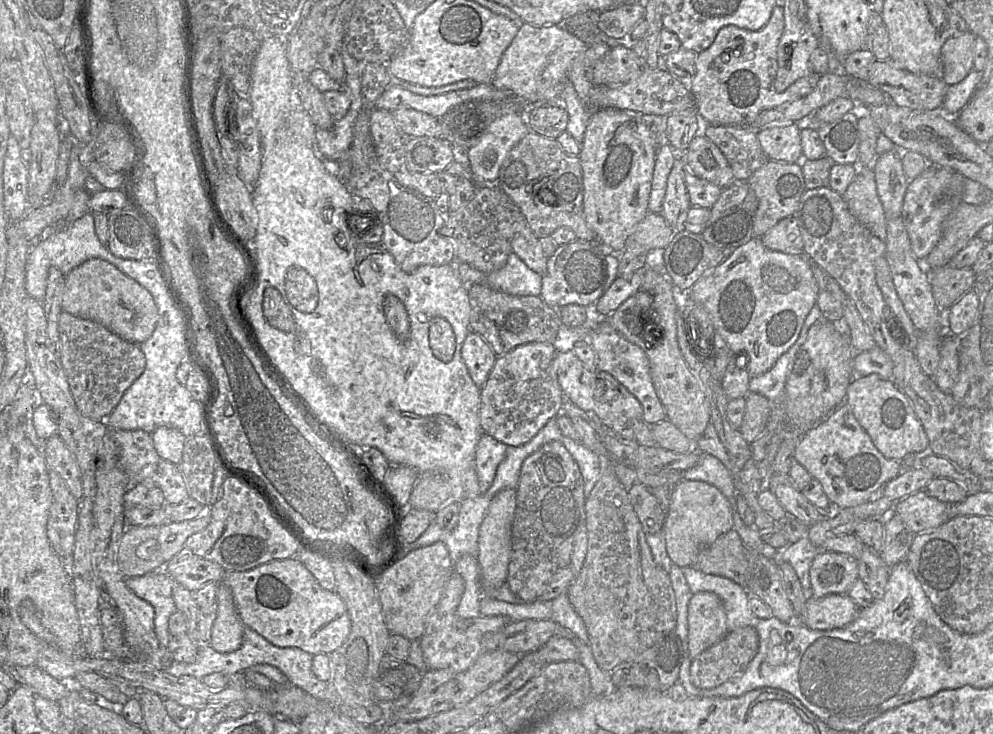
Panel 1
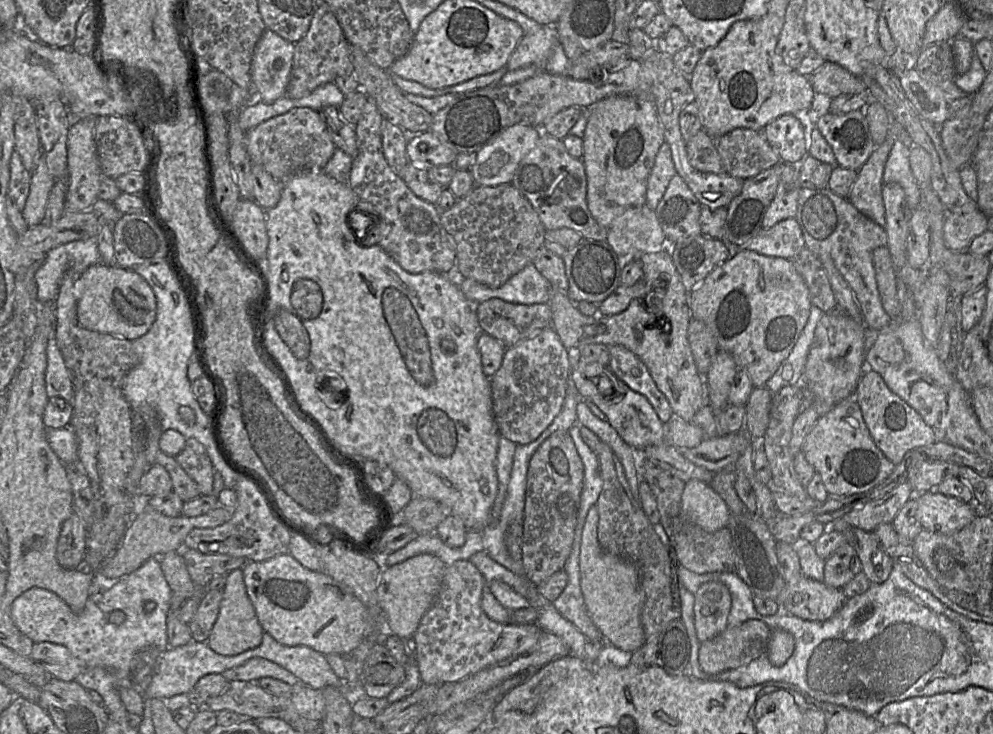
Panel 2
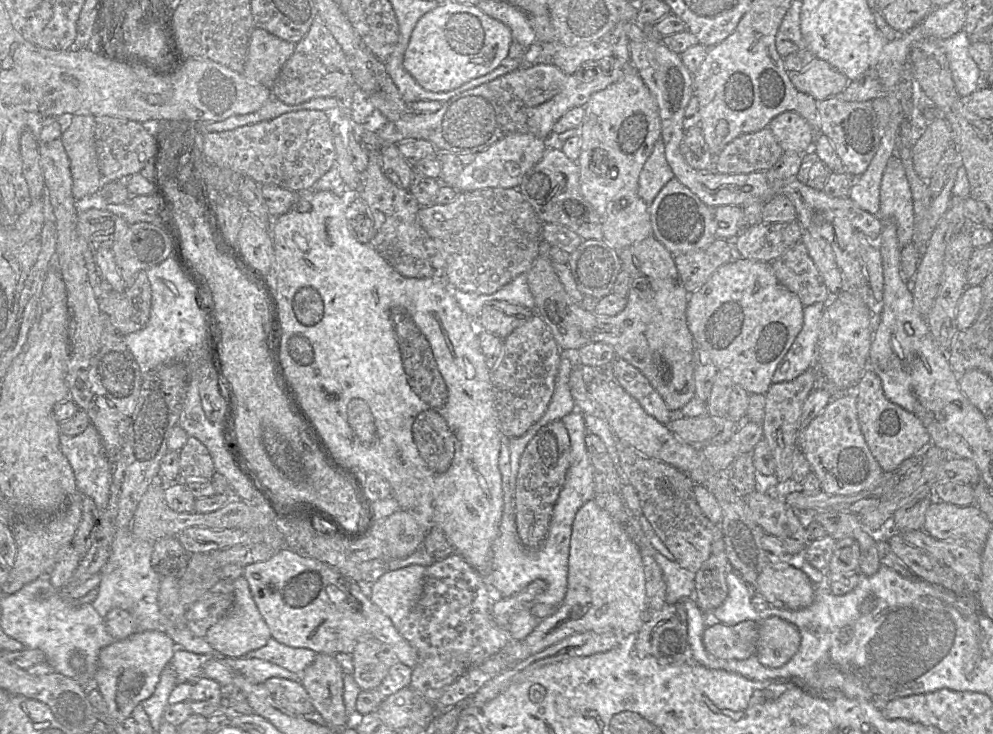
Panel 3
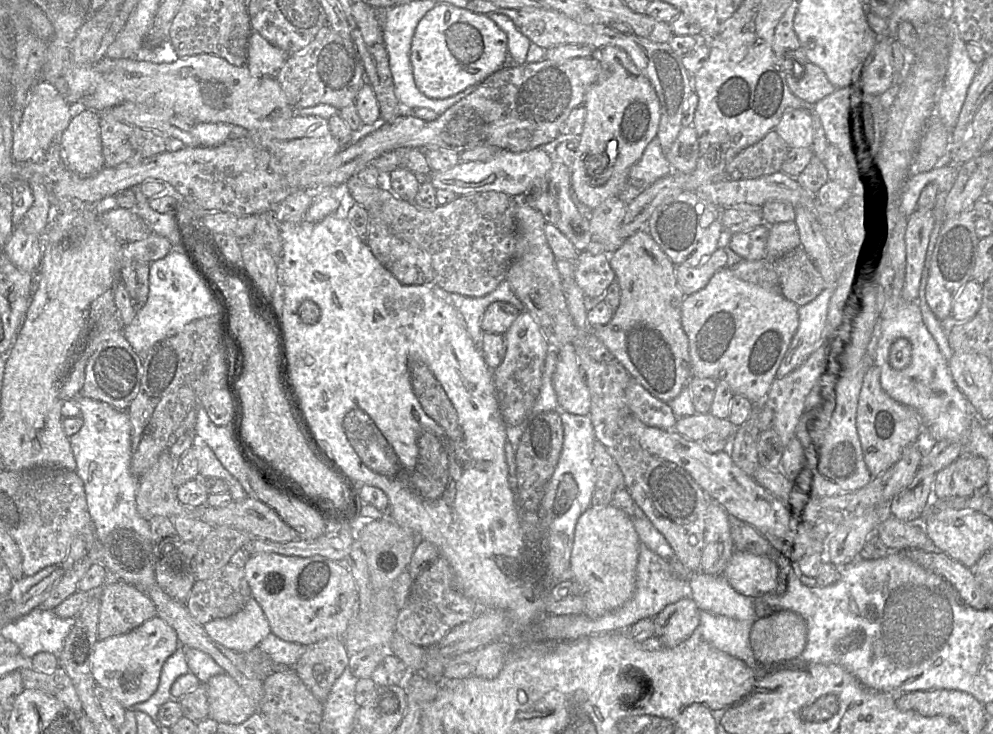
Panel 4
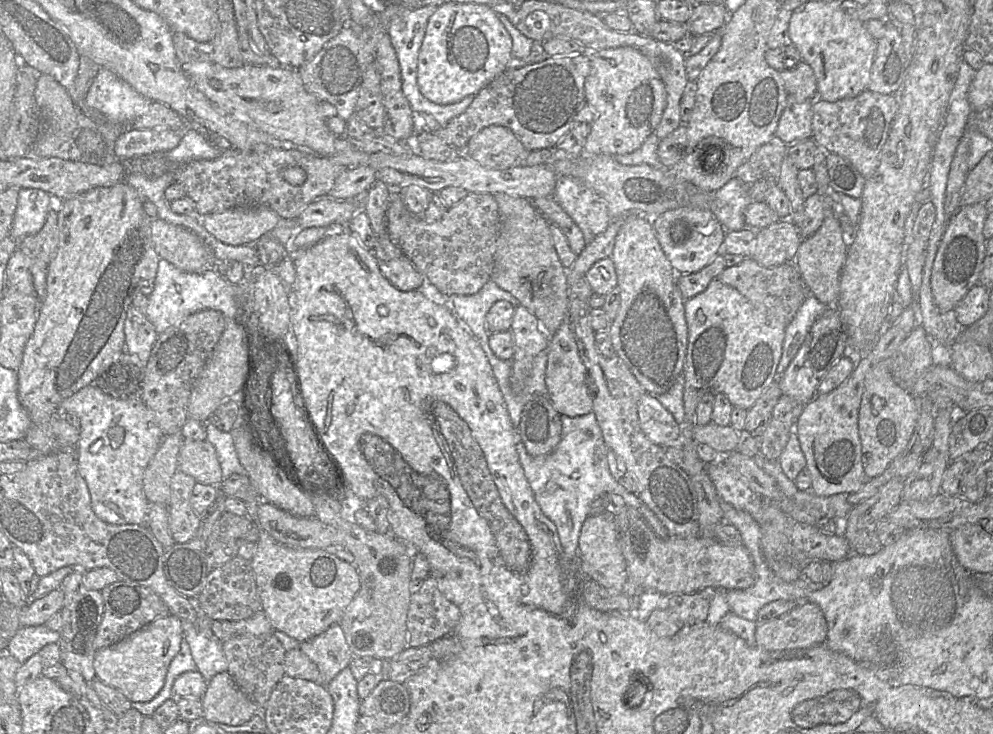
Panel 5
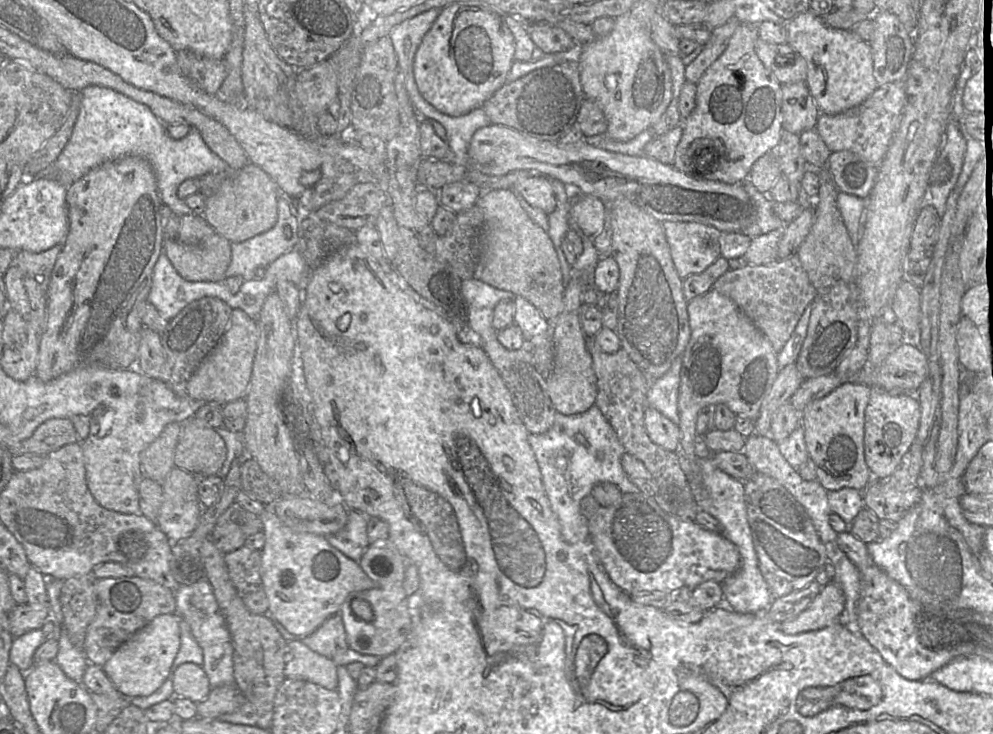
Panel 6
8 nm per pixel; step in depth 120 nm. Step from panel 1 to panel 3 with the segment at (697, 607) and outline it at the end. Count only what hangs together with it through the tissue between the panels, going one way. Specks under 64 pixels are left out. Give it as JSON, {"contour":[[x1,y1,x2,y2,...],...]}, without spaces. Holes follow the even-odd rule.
{"contour":[[723,539,714,542,712,554,695,574,694,598,703,613,719,607,728,595,726,575,731,570]]}

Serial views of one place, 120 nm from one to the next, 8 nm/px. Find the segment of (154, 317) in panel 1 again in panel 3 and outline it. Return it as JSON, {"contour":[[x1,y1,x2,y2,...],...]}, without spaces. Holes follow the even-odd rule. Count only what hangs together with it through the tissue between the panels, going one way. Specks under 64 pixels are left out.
{"contour":[[146,271,138,272,134,284,123,292,107,286,101,293,99,304,118,334,141,330,147,324,151,310,151,286]]}

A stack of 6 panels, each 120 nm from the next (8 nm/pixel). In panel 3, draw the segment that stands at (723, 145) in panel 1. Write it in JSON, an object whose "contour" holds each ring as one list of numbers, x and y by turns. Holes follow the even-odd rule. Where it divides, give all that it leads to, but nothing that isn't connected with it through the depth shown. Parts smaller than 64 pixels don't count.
{"contour":[[766,127,729,142,715,158,714,170,722,174,768,171,783,152,772,131]]}

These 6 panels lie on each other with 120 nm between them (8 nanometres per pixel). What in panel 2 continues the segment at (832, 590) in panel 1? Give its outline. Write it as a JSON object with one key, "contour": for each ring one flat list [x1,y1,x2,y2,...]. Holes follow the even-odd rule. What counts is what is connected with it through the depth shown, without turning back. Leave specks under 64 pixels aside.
{"contour":[[844,542,826,560,823,583,841,589,861,572,861,563,856,551]]}

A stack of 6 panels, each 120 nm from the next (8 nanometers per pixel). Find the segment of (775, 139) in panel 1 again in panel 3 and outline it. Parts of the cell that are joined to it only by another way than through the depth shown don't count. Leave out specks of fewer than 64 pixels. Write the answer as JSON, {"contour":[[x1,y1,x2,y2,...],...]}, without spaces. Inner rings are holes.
{"contour":[[794,111,775,116,768,128,784,152,804,154,812,149,816,134,809,123]]}

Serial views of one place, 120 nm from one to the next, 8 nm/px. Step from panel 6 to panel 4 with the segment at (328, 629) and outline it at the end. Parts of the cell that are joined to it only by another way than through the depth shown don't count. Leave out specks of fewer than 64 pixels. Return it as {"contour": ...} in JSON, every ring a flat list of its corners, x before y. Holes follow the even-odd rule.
{"contour":[[329,637,309,646,293,667,311,693,324,704,344,670,349,654,341,638]]}

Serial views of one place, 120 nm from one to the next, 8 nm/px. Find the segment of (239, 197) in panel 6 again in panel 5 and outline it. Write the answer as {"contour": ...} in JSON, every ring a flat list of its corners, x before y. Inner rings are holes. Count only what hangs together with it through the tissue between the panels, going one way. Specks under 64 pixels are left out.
{"contour":[[266,206,233,208,203,215,202,226,228,245,255,243,275,228,280,217]]}

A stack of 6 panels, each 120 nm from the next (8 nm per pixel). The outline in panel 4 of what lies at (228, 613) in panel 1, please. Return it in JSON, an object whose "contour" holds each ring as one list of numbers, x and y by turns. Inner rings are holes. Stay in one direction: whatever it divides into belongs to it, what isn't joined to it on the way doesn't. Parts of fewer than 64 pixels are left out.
{"contour":[[253,597,237,614,207,622,203,629,215,642,237,653,252,650,271,633,265,614]]}

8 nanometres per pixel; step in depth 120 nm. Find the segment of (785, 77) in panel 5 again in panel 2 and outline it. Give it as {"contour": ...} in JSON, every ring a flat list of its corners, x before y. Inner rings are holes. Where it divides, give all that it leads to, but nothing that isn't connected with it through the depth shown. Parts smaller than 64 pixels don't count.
{"contour":[[825,61,809,76,809,80,817,96,822,99,832,99,841,94,858,94,866,90,859,77,830,61]]}

